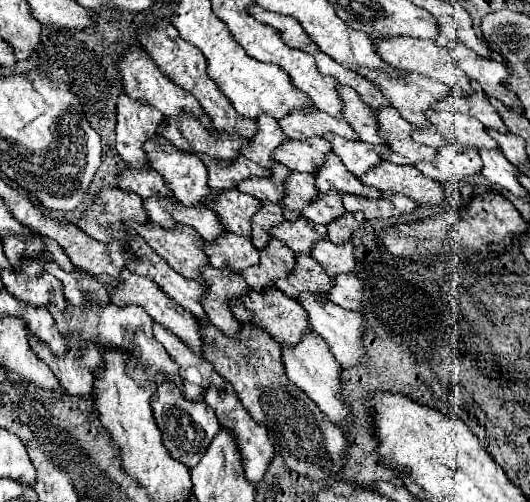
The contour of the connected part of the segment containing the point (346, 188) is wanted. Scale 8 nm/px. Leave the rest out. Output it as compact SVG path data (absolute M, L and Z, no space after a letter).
M329 154L327 162L323 164L323 170L315 176L315 184L319 186L319 192L329 194L335 192L339 196L351 194L351 196L363 196L363 198L379 198L381 194L377 190L371 190L369 186L361 184L359 178L355 178L339 160L337 154Z

